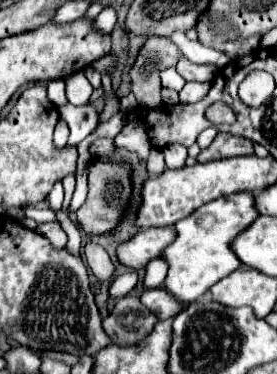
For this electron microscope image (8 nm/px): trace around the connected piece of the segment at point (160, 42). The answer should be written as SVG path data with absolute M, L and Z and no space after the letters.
M149 36L143 50L133 64L131 76L131 92L137 96L139 106L157 108L163 106L161 100L161 80L159 72L175 66L179 62L181 50L169 38Z

